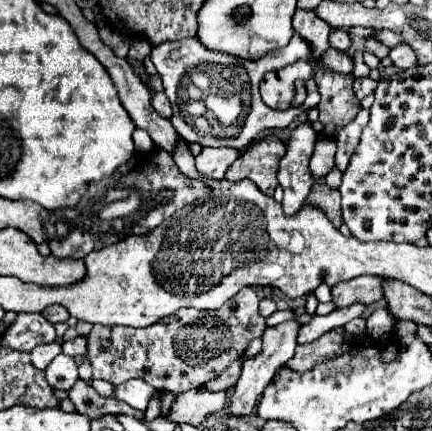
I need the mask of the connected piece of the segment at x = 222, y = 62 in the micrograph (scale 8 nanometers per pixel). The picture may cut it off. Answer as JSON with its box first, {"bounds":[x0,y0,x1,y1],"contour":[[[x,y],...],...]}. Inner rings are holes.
{"bounds":[151,34,319,150],"contour":[[[297,34],[291,38],[291,42],[283,50],[275,50],[261,60],[243,60],[225,52],[209,50],[201,44],[201,40],[195,38],[183,38],[175,42],[163,42],[153,48],[151,62],[157,68],[157,74],[163,80],[163,90],[169,96],[173,116],[171,124],[179,132],[181,138],[185,138],[189,144],[199,142],[201,146],[229,146],[237,150],[245,150],[249,144],[253,144],[263,130],[283,130],[287,128],[303,110],[315,108],[319,102],[317,85],[314,78],[305,82],[307,97],[301,108],[295,110],[271,110],[269,106],[259,100],[259,82],[265,72],[283,68],[287,64],[293,64],[301,58],[309,58],[309,46],[299,38]],[[207,98],[239,98],[241,108],[239,114],[233,120],[221,118],[221,110],[207,110]]]}

